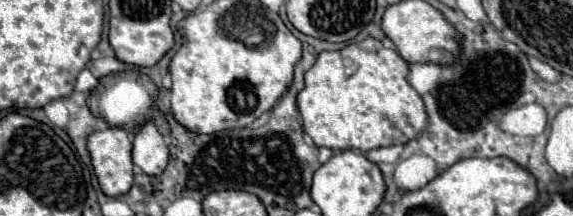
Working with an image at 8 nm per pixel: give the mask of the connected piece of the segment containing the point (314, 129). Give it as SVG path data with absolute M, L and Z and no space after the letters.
M364 39L360 43L346 45L340 51L322 51L304 75L304 89L298 93L298 111L304 121L304 133L308 133L316 147L330 147L334 151L356 149L370 151L390 145L406 145L412 141L428 123L424 103L420 95L406 81L408 63L394 51L386 49L378 39Z

